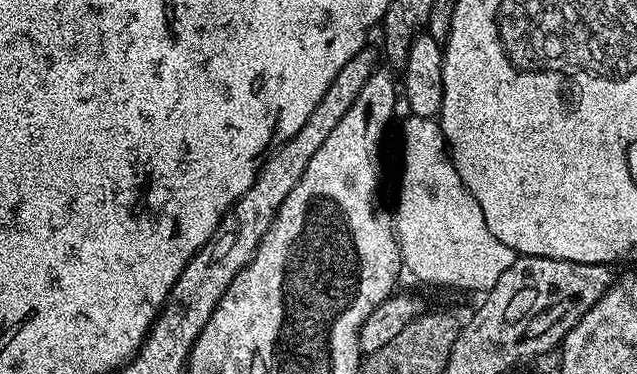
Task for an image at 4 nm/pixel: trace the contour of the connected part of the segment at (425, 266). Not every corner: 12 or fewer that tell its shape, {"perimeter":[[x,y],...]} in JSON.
{"perimeter":[[438,118],[399,127],[402,266],[489,292],[517,253],[489,233]]}

